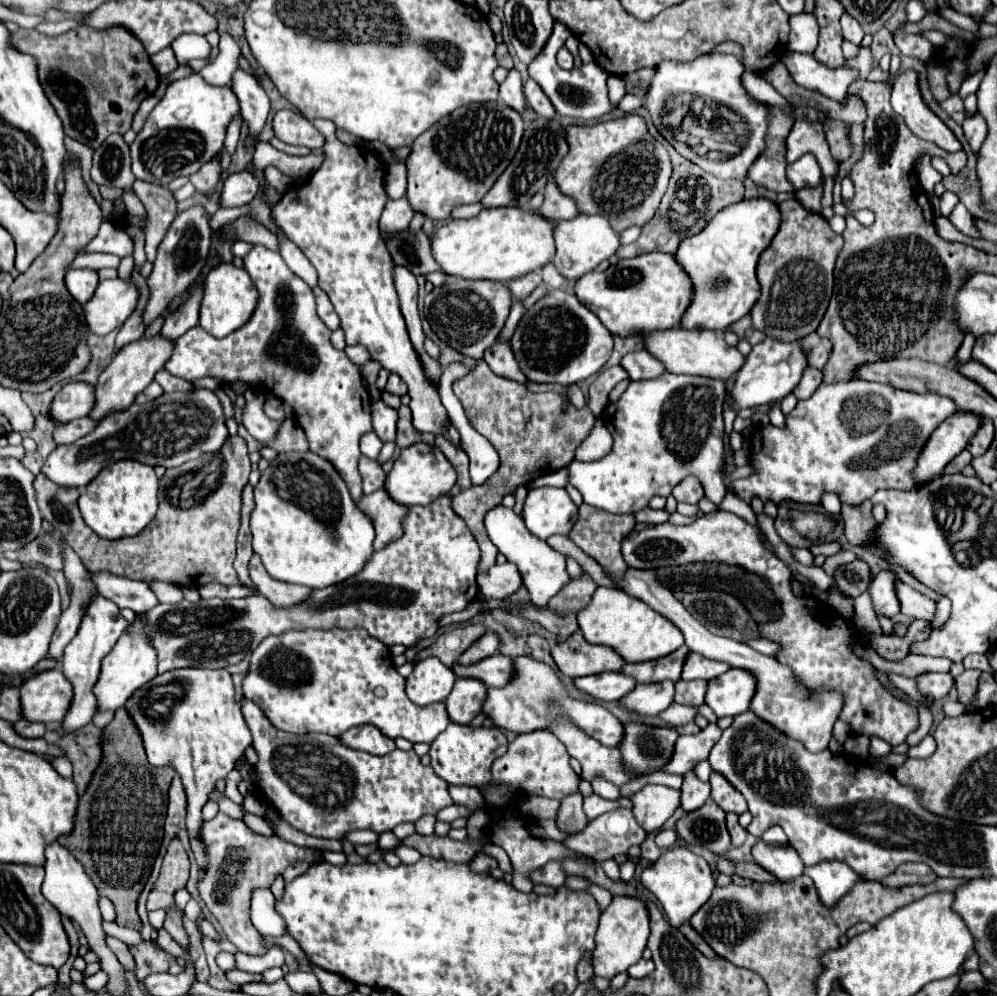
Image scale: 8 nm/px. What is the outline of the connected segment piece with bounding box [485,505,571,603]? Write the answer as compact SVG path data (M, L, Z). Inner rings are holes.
M497 505L497 507L489 509L485 513L485 529L487 529L487 535L493 541L493 545L499 549L499 553L503 553L507 557L507 561L517 565L517 569L523 577L523 583L529 589L531 601L547 603L557 591L561 591L571 581L571 577L565 571L565 555L551 549L545 541L535 539L527 531L527 527L523 527L523 519L513 509L509 509L505 505Z

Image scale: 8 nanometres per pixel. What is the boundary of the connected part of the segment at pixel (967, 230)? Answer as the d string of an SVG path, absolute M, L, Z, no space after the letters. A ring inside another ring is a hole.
M957 203L957 205L955 205L955 209L949 213L949 221L951 221L961 233L965 233L965 235L969 235L969 237L979 237L977 229L973 227L971 213L965 209L963 203Z

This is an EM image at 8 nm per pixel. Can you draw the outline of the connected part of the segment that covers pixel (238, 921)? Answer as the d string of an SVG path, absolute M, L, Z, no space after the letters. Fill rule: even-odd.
M221 811L213 819L203 821L201 841L207 849L207 867L197 883L201 899L219 921L225 937L235 943L239 951L249 955L263 955L267 945L263 935L251 923L251 893L255 889L271 889L273 881L295 861L307 861L309 865L321 863L321 851L293 845L279 835L259 835L251 831L243 819L233 819Z

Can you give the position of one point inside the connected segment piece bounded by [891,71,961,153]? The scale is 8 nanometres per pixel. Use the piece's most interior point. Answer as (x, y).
(905, 98)

